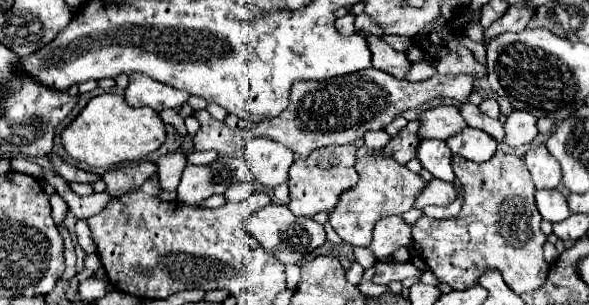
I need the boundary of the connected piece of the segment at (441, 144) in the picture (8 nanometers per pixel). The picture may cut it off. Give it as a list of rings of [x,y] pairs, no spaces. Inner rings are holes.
[[[423,139],[417,149],[417,159],[421,165],[441,181],[455,181],[455,173],[451,169],[451,151],[447,149],[445,141],[437,139]]]

